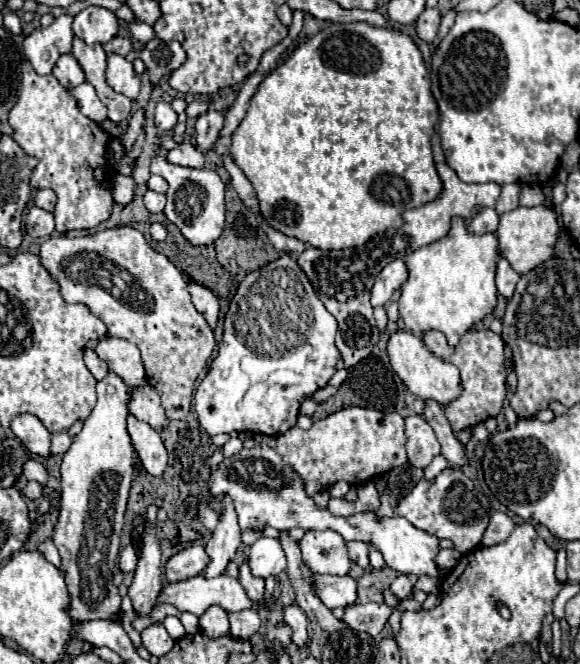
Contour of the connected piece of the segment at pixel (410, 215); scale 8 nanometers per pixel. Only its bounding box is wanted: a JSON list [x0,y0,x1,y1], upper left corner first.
[298,163,502,367]

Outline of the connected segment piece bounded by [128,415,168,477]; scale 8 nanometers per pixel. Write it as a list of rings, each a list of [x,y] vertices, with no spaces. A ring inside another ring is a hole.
[[[128,415],[128,433],[132,437],[134,449],[144,463],[144,469],[154,477],[162,477],[168,465],[168,455],[158,431],[148,423],[138,421],[134,415]]]

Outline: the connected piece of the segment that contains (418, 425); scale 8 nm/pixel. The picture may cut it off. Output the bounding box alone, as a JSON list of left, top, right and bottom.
[406,415,440,467]

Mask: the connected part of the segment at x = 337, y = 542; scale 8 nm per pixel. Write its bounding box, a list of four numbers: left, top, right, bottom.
[300,531,352,575]

